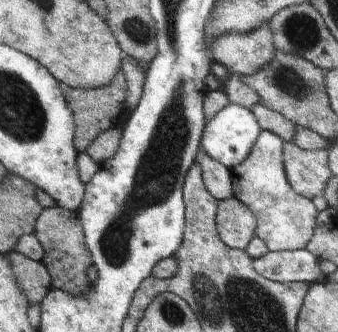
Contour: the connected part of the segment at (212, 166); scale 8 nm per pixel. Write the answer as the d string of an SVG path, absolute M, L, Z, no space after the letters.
M202 147L196 154L195 162L201 169L204 187L217 199L227 200L233 197L232 172L219 161L213 160Z

